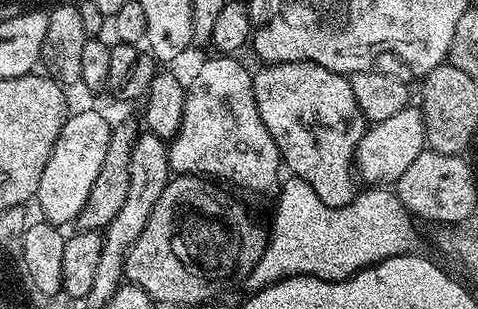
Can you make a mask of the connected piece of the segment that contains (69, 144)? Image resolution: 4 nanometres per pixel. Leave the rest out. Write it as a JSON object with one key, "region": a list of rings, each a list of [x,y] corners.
{"region":[[[72,111],[68,115],[49,154],[49,162],[45,162],[39,183],[37,201],[39,200],[39,208],[43,211],[42,219],[46,223],[64,226],[63,224],[71,224],[76,219],[101,171],[112,129],[111,121],[103,112]]]}

